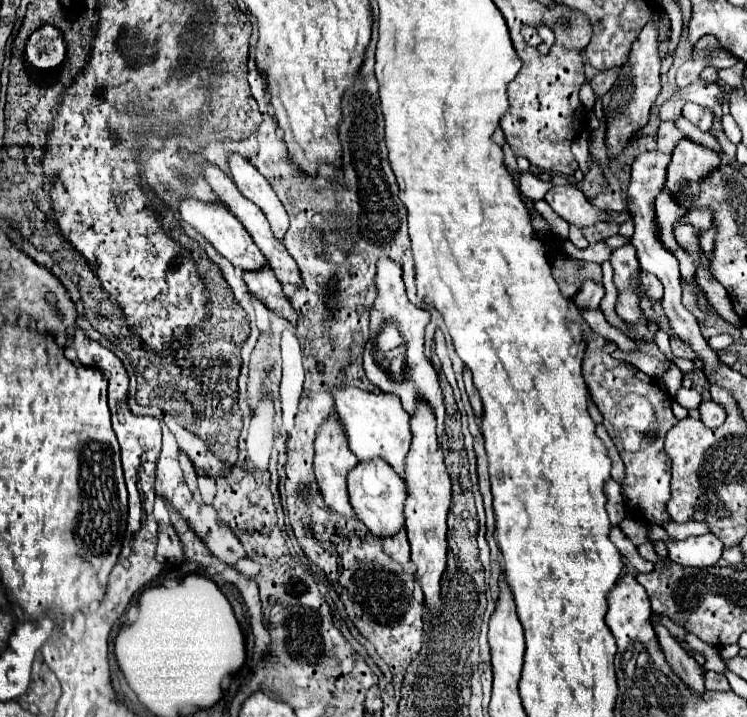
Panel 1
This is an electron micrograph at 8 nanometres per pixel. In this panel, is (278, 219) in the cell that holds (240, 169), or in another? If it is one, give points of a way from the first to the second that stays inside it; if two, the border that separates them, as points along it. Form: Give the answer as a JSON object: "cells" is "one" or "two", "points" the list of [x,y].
{"cells":"one","points":[[259,195]]}

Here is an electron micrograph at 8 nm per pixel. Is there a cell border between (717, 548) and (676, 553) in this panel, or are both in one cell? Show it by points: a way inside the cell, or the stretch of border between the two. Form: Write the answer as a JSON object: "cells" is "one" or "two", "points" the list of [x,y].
{"cells":"one","points":[[682,550]]}

